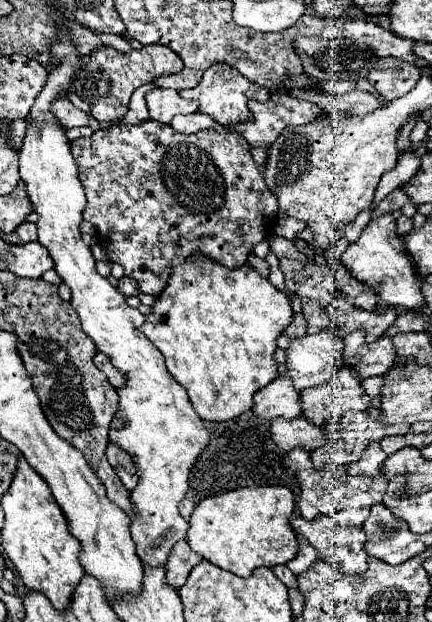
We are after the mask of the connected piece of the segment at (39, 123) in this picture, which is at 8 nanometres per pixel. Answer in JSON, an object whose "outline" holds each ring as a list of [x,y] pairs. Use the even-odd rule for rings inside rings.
{"outline":[[[60,29],[60,31],[62,31],[62,35],[52,45],[52,55],[54,55],[54,59],[62,59],[62,61],[54,63],[54,67],[48,75],[46,87],[38,93],[38,97],[30,109],[34,127],[30,127],[26,131],[24,145],[20,151],[20,177],[26,183],[26,193],[32,203],[32,209],[34,209],[34,213],[38,213],[38,223],[36,223],[38,243],[42,243],[48,249],[48,253],[54,261],[56,273],[70,287],[70,291],[72,291],[70,303],[80,317],[84,333],[96,343],[98,351],[102,351],[104,355],[108,355],[112,359],[116,369],[120,369],[122,373],[128,375],[128,383],[122,389],[118,389],[120,403],[118,403],[116,419],[112,419],[112,425],[110,425],[110,441],[114,441],[116,445],[120,445],[122,449],[132,453],[134,463],[136,463],[138,485],[130,491],[130,501],[136,509],[136,517],[132,519],[132,525],[130,525],[132,539],[136,543],[136,555],[140,557],[140,561],[146,567],[162,567],[168,561],[168,555],[170,555],[172,547],[176,545],[176,541],[184,539],[186,531],[190,527],[188,521],[178,513],[178,503],[184,499],[184,495],[188,491],[188,473],[190,473],[196,457],[208,445],[208,431],[206,431],[200,415],[190,407],[186,391],[166,371],[162,353],[156,347],[152,347],[150,341],[146,341],[146,337],[140,331],[136,331],[144,323],[144,315],[138,309],[130,307],[126,303],[126,297],[114,285],[110,285],[108,279],[104,279],[96,273],[96,261],[92,257],[92,251],[82,241],[80,223],[84,221],[82,211],[86,205],[86,197],[84,197],[84,189],[78,179],[78,169],[76,169],[76,163],[74,163],[74,157],[70,151],[70,141],[64,133],[64,127],[50,113],[50,103],[58,97],[64,97],[64,93],[70,89],[74,75],[80,71],[76,49],[70,41],[70,35],[64,29]]]}

